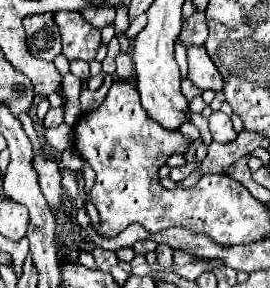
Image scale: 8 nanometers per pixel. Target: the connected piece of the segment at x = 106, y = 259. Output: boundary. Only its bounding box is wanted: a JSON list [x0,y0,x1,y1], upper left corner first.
[93,246,119,272]

